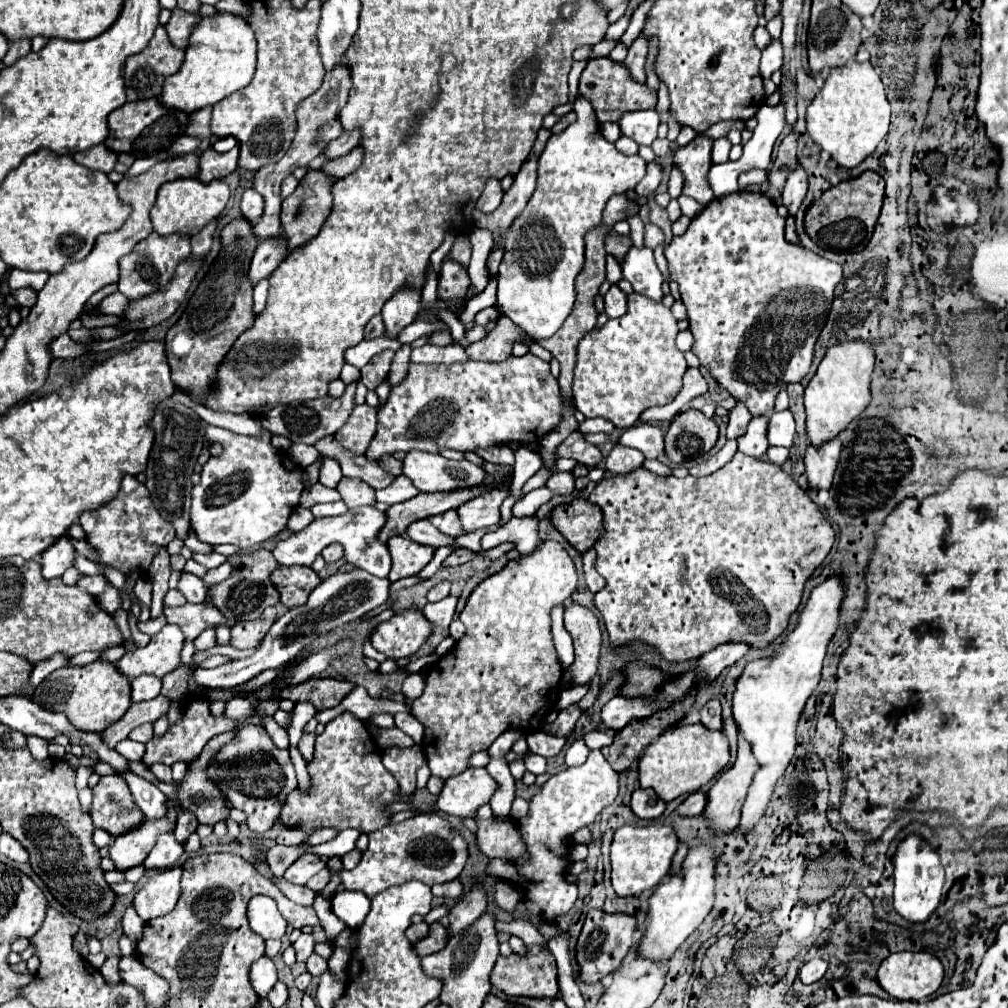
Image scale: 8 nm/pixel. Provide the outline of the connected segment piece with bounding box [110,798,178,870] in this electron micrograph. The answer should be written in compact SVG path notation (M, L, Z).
M170 798L166 800L166 818L142 820L142 826L136 826L134 830L126 830L126 834L120 834L114 840L114 846L110 848L110 858L114 860L116 870L128 870L132 866L142 864L150 850L156 846L156 840L162 834L174 832L176 818L178 808Z

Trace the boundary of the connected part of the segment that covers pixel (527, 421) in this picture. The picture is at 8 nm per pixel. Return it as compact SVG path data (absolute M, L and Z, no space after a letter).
M524 354L524 356L508 356L504 362L454 362L450 366L446 364L410 364L408 366L408 374L406 378L400 382L400 384L394 384L392 390L390 390L390 396L384 404L378 406L378 428L376 428L376 434L366 450L366 458L370 460L380 460L382 456L386 454L396 454L396 452L412 452L412 450L424 450L424 452L432 452L432 454L440 454L444 448L452 448L452 450L458 450L458 452L476 452L476 450L486 450L490 446L498 446L498 444L510 444L510 442L516 442L516 444L538 444L550 430L554 430L554 426L558 426L558 422L562 420L562 414L566 408L574 408L574 400L566 400L566 396L562 394L560 386L558 386L558 378L554 378L550 374L550 364L540 360L538 356L534 354Z

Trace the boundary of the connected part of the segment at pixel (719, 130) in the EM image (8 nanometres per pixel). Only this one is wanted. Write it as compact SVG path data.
M720 122L720 124L714 124L710 130L706 130L706 136L710 136L710 138L720 138L720 136L724 136L730 128L738 128L738 130L744 130L744 122L740 122L740 124L734 124L734 122Z

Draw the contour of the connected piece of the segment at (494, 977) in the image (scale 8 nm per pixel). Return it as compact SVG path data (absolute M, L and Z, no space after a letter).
M532 946L532 952L522 958L518 954L510 954L508 958L498 956L496 966L490 974L492 986L502 990L504 994L510 996L534 996L534 998L554 998L558 996L558 984L556 984L556 962L550 950Z

